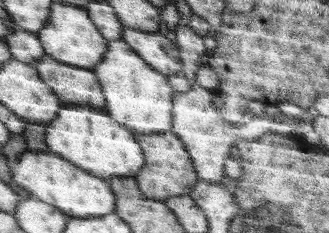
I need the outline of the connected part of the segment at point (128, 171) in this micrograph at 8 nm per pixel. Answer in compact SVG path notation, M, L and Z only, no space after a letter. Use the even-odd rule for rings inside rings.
M62 105L56 119L46 124L45 134L47 151L101 178L134 177L144 165L142 146L136 142L134 132L112 119L104 109Z

